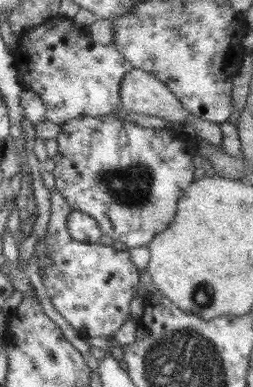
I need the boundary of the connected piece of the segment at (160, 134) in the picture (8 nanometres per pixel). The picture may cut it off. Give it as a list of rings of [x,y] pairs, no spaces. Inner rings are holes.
[[[120,110],[98,117],[78,117],[61,124],[55,137],[58,141],[56,155],[52,156],[55,189],[68,202],[72,210],[83,212],[98,222],[104,235],[126,243],[129,248],[146,247],[153,237],[174,221],[177,203],[188,186],[200,174],[192,157],[198,153],[198,139],[183,138],[167,129],[142,127],[132,123]]]

